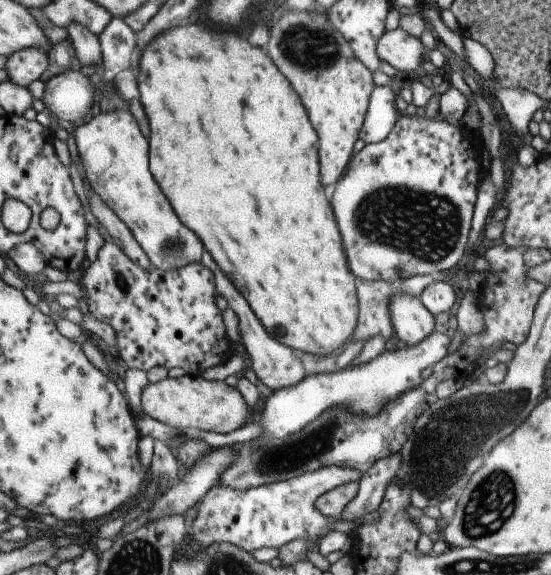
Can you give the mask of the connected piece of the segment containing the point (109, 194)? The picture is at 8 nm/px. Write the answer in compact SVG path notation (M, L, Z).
M120 107L112 112L99 112L96 116L89 116L83 124L74 126L72 135L89 188L122 220L148 257L150 267L161 271L178 270L188 266L190 262L200 260L202 244L198 236L180 224L172 206L168 204L168 200L148 172L148 142L140 134L130 112L120 110Z

